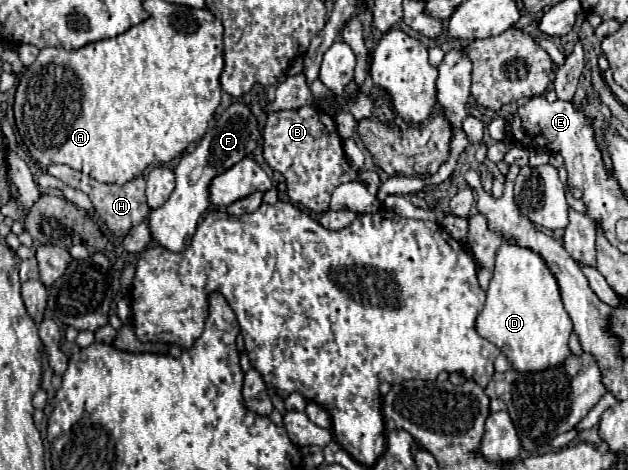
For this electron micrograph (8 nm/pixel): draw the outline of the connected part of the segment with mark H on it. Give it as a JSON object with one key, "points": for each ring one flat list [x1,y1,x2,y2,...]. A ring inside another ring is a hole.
{"points":[[52,164,46,168,46,172,58,180,62,180,64,184,68,184,70,188,76,188,76,190,82,190,90,196,98,216,104,220,104,224,110,228,112,234,116,236,126,236,128,230,136,224,140,224,144,220,144,178,138,176,130,182,126,182,124,186,116,186,116,184,102,184,102,182,96,182,94,178,78,172,78,170,72,170,68,166,60,166,60,164]]}

